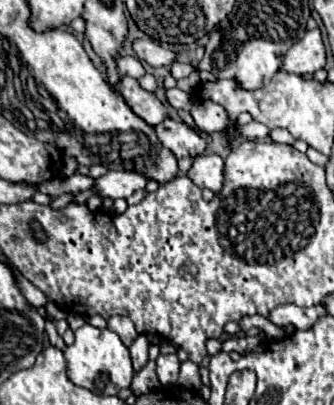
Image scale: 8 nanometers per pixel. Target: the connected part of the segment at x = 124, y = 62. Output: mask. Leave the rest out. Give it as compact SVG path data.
M118 56L116 58L116 68L122 76L130 76L130 78L140 78L140 76L146 74L140 60L132 58L132 56Z

